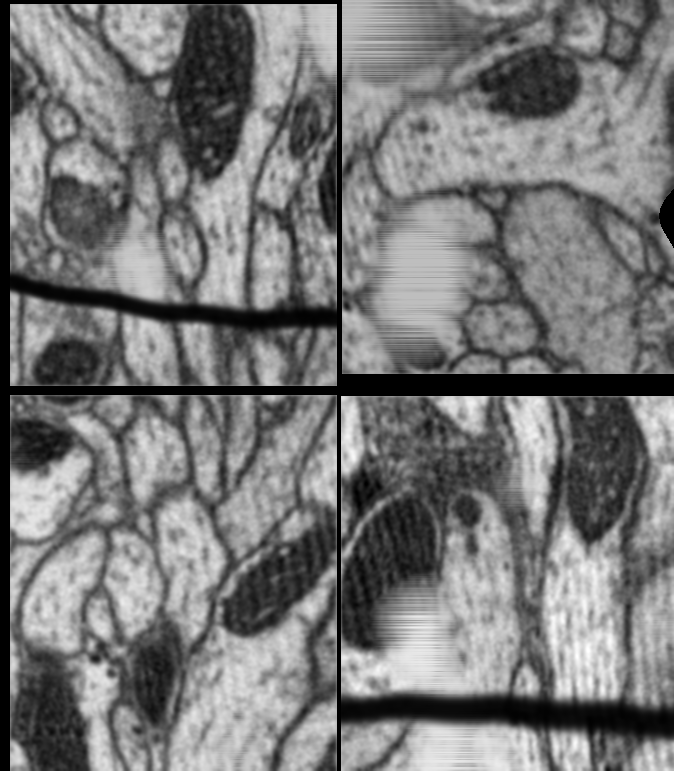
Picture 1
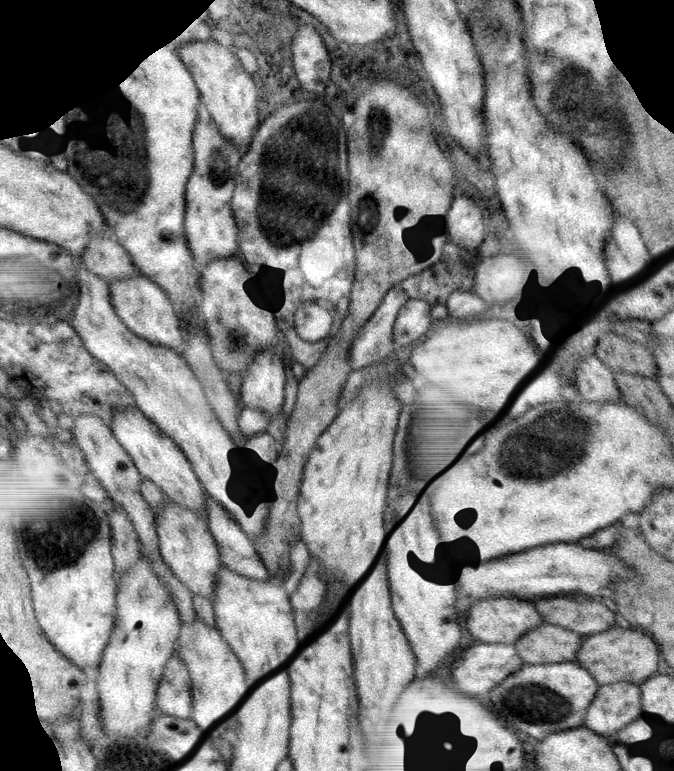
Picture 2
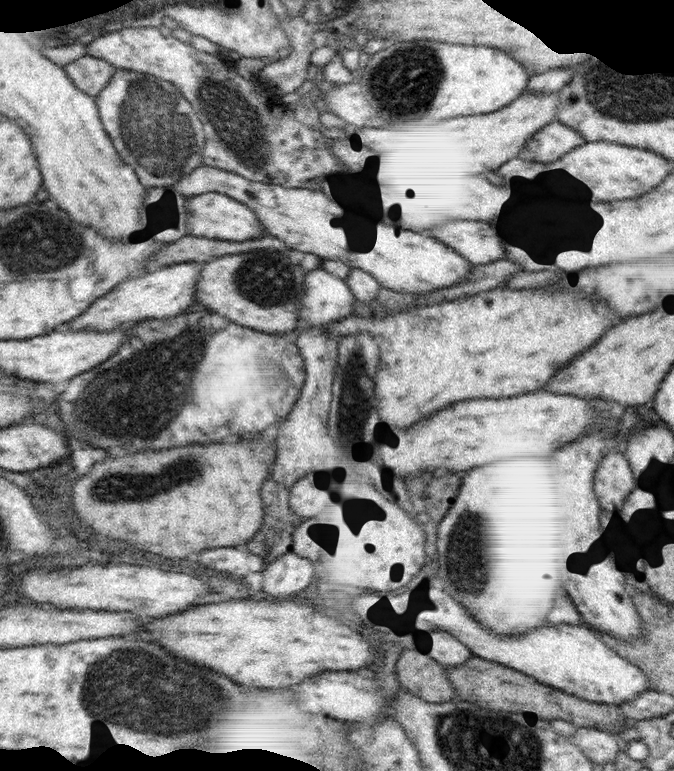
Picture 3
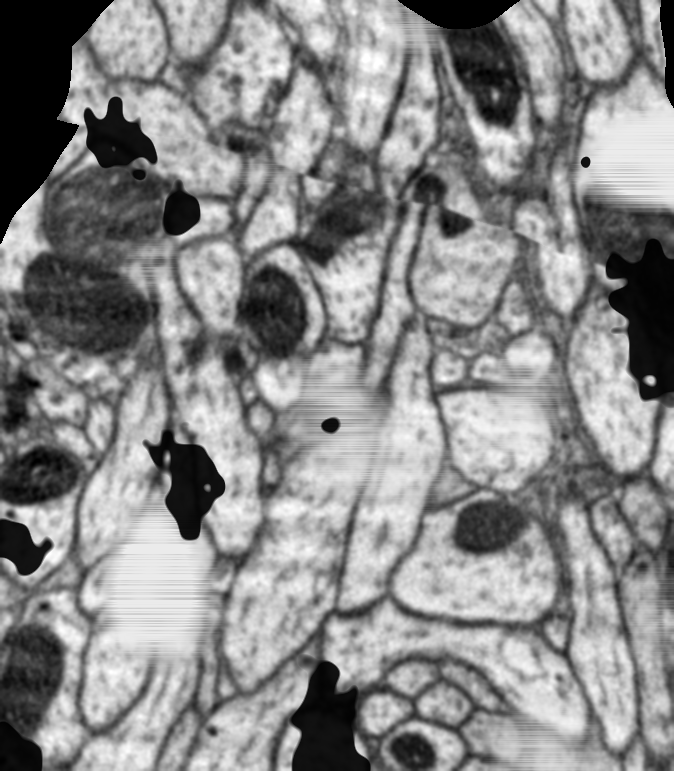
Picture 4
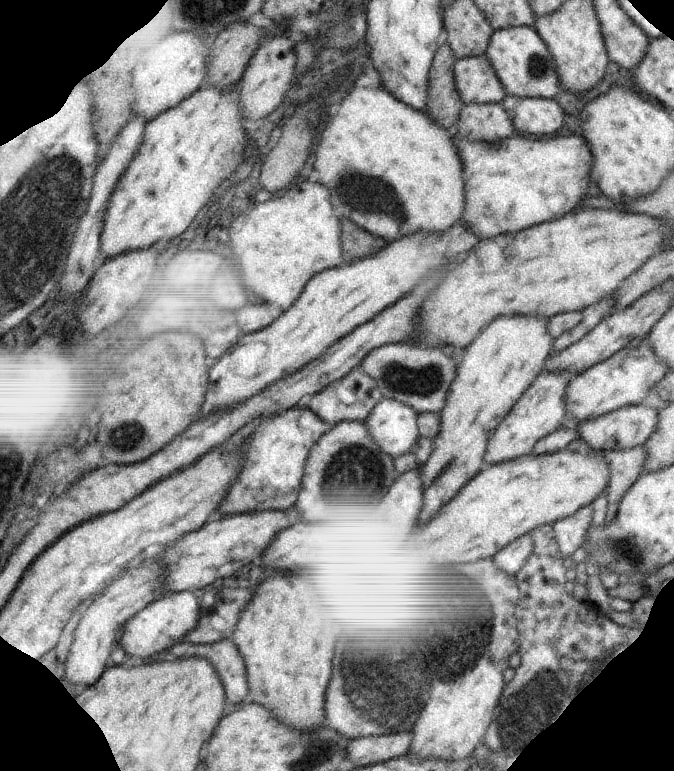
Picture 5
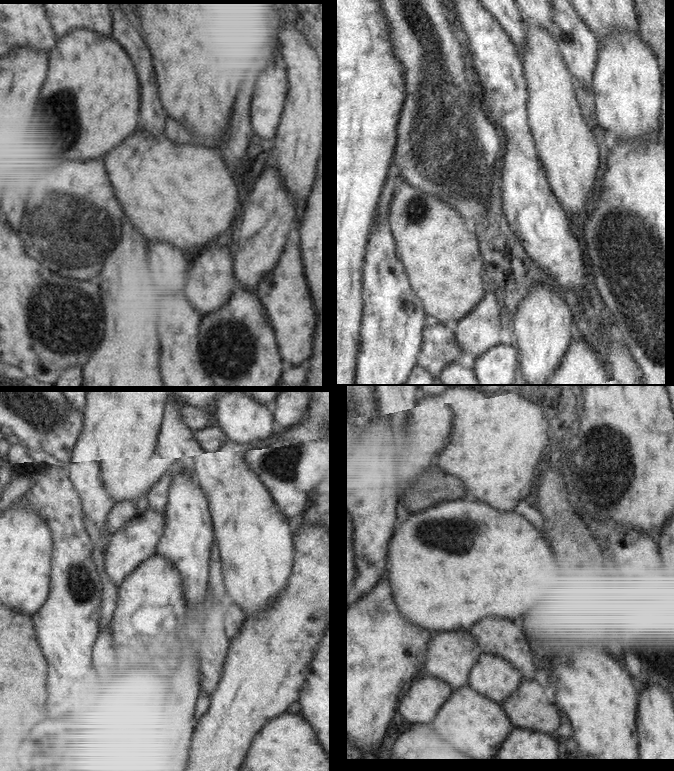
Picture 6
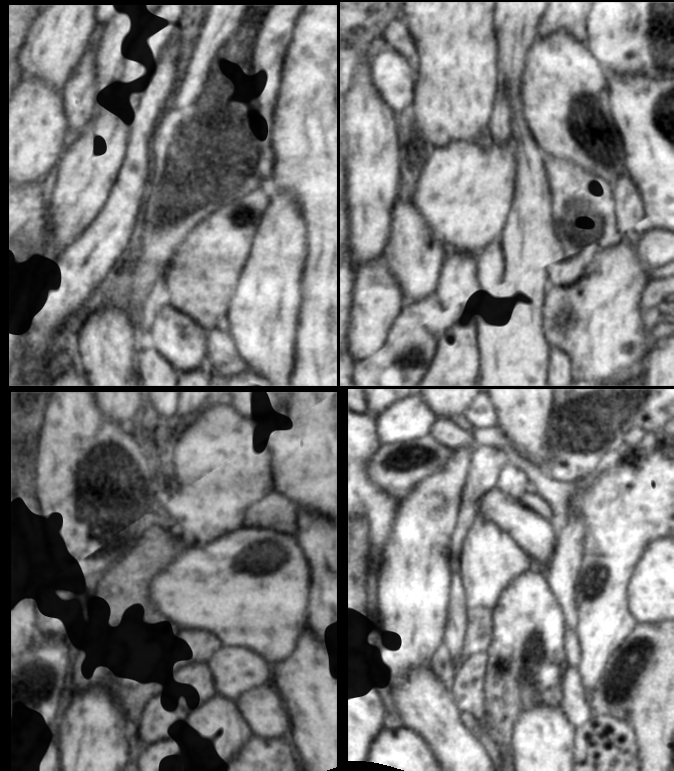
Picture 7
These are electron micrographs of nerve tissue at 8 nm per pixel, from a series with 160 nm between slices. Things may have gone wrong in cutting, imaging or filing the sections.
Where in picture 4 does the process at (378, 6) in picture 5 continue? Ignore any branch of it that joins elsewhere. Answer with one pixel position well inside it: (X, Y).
(355, 653)

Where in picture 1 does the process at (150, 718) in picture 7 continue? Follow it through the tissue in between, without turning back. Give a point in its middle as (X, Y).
(506, 329)

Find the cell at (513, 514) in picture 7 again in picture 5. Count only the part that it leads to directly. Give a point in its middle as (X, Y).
(630, 426)

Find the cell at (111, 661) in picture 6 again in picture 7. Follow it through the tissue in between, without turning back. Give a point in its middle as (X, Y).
(575, 700)

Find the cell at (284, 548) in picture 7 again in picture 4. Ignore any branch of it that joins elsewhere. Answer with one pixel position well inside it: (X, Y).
(479, 558)

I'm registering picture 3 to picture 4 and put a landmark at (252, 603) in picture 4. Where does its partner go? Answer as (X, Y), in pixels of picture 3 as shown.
(557, 307)

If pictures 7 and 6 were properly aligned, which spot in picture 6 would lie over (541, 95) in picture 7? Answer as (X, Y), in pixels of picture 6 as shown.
(109, 111)

